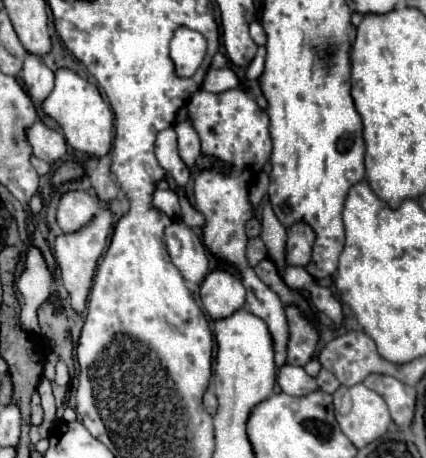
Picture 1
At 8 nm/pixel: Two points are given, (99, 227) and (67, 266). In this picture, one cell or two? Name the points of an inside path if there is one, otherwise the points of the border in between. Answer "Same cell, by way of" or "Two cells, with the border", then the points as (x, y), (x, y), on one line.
Same cell, by way of (73, 249)

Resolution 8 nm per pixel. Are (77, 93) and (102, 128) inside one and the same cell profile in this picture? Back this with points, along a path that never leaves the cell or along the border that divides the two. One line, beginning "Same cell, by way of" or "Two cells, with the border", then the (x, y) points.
Same cell, by way of (82, 117), (97, 118)

